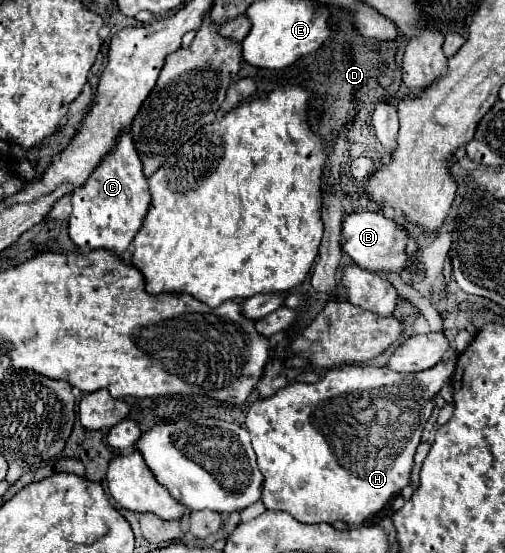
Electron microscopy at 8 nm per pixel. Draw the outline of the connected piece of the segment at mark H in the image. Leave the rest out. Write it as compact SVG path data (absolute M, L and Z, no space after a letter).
M453 351L447 359L443 359L441 363L437 363L431 369L419 371L419 373L395 373L389 371L385 367L359 367L359 365L343 365L339 369L331 369L325 377L321 377L317 383L313 385L305 385L305 383L293 383L291 387L283 387L279 389L273 397L257 401L247 415L247 429L251 433L251 441L253 441L253 449L257 453L257 463L259 469L263 471L263 503L267 509L275 509L275 511L287 511L289 515L293 515L295 519L299 519L301 523L335 523L335 521L345 521L347 525L359 525L365 519L373 517L375 513L379 513L383 509L383 505L397 495L403 487L409 485L409 477L413 471L413 455L415 449L419 445L423 427L427 423L427 417L431 417L431 411L435 407L433 397L437 395L437 391L441 391L441 387L445 383L451 381L455 369L457 369L457 359L459 353Z

